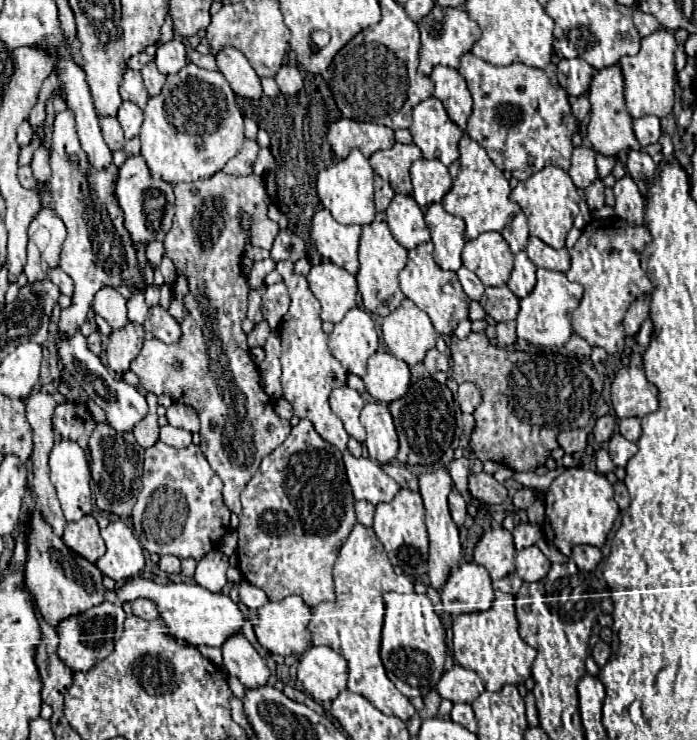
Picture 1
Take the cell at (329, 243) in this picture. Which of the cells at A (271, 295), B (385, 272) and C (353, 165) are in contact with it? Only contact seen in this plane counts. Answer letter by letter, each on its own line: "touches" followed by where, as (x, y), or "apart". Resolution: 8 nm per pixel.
A: apart
B: touches (357, 251)
C: touches (337, 220)

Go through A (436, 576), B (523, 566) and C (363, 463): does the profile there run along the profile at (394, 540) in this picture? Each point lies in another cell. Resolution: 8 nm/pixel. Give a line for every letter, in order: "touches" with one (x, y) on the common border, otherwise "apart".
A: touches (426, 530)
B: apart
C: touches (389, 500)

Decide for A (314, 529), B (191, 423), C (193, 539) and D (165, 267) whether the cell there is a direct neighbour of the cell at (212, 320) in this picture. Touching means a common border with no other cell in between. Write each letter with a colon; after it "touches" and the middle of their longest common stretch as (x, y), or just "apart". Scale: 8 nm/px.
A: touches (258, 467)
B: touches (193, 409)
C: touches (218, 478)
D: touches (172, 264)

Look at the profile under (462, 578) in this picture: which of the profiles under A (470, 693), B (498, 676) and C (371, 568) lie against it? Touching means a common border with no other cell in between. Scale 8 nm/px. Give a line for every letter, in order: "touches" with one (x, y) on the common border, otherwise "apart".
A: apart
B: touches (491, 604)
C: apart

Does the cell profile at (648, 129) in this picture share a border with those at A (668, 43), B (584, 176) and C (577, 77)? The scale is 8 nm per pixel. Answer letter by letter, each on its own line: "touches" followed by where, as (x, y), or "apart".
A: touches (647, 114)
B: apart
C: apart

